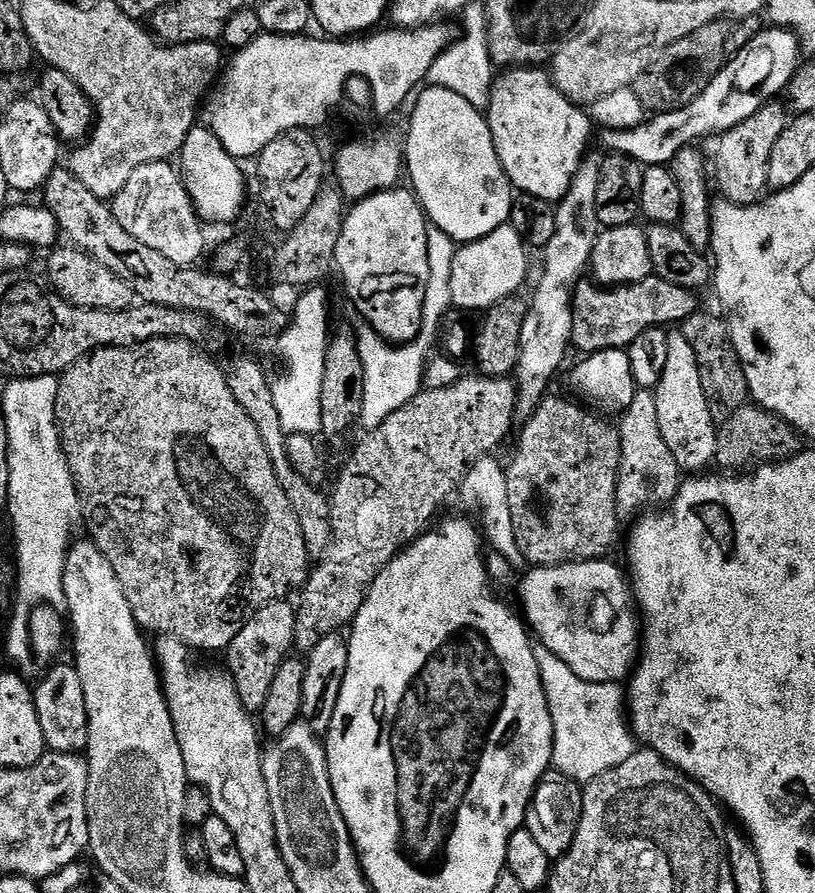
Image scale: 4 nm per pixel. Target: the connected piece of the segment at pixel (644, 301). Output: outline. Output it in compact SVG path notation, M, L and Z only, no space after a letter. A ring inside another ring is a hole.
M654 274L642 282L619 286L601 286L585 278L577 284L575 292L572 293L572 343L575 351L580 351L580 354L591 354L615 348L626 350L632 345L634 338L638 338L638 334L646 334L646 330L683 325L686 318L697 312L696 299L698 299L697 293L682 286L674 286Z

